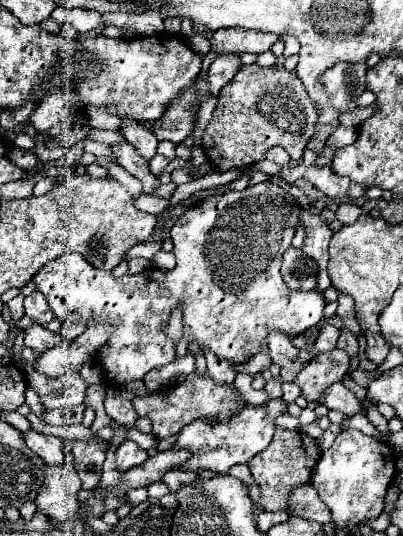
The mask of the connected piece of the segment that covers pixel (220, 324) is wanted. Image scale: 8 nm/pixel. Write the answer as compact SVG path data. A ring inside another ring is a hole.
M269 179L243 191L227 191L223 195L201 199L199 203L188 208L170 231L175 245L173 253L177 257L177 267L173 270L151 268L145 269L139 275L123 275L115 279L110 271L95 269L91 263L85 261L83 255L69 253L61 259L55 259L53 263L47 263L33 277L33 283L37 285L37 291L45 295L47 303L61 322L61 329L57 333L63 340L72 341L80 336L91 319L115 325L115 333L99 349L97 361L105 371L105 377L117 383L143 379L149 369L167 365L175 359L175 345L169 341L161 325L167 325L171 309L177 307L179 301L183 303L183 325L185 337L189 341L211 349L221 359L243 363L259 351L259 345L265 343L265 337L271 329L281 329L287 335L295 337L299 331L305 331L323 319L323 293L315 291L315 295L309 295L307 291L293 291L285 285L279 271L281 257L291 247L293 233L299 225L299 211L301 209L295 197L291 197L291 193L287 193L287 189L283 189L277 181Z

